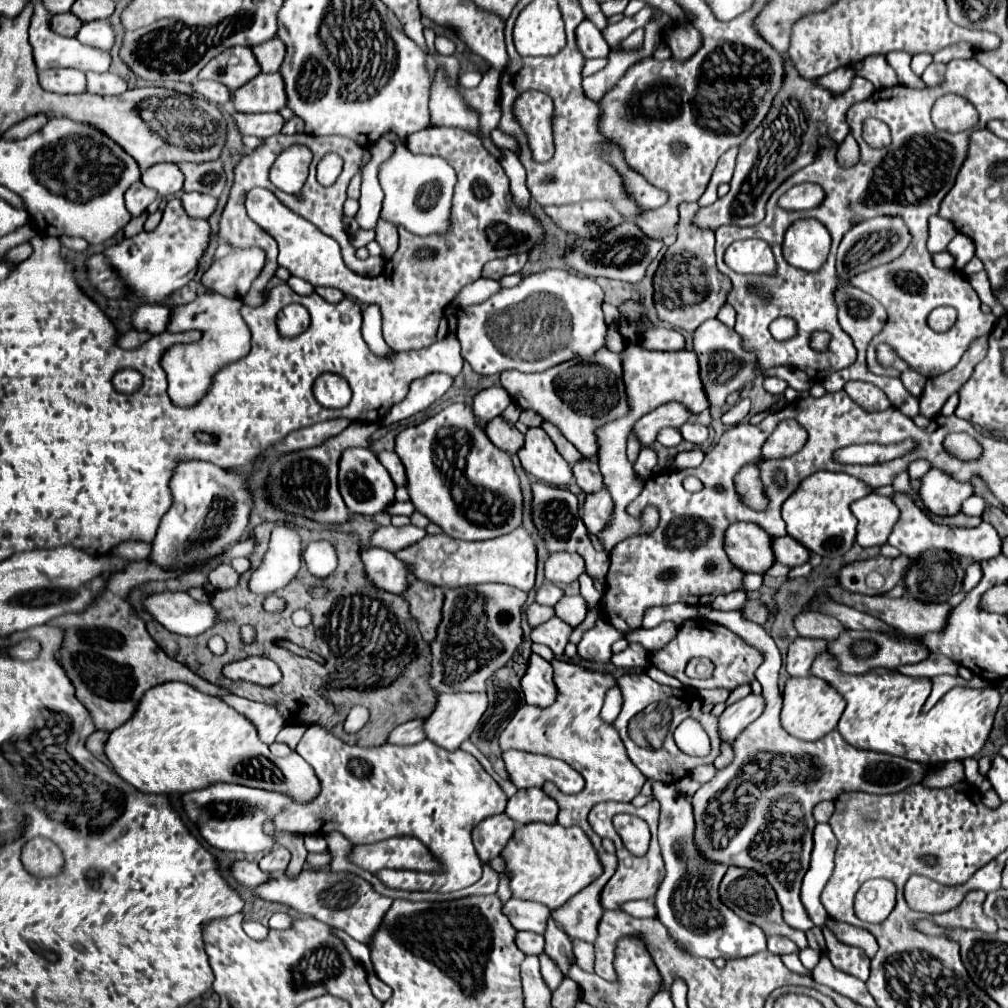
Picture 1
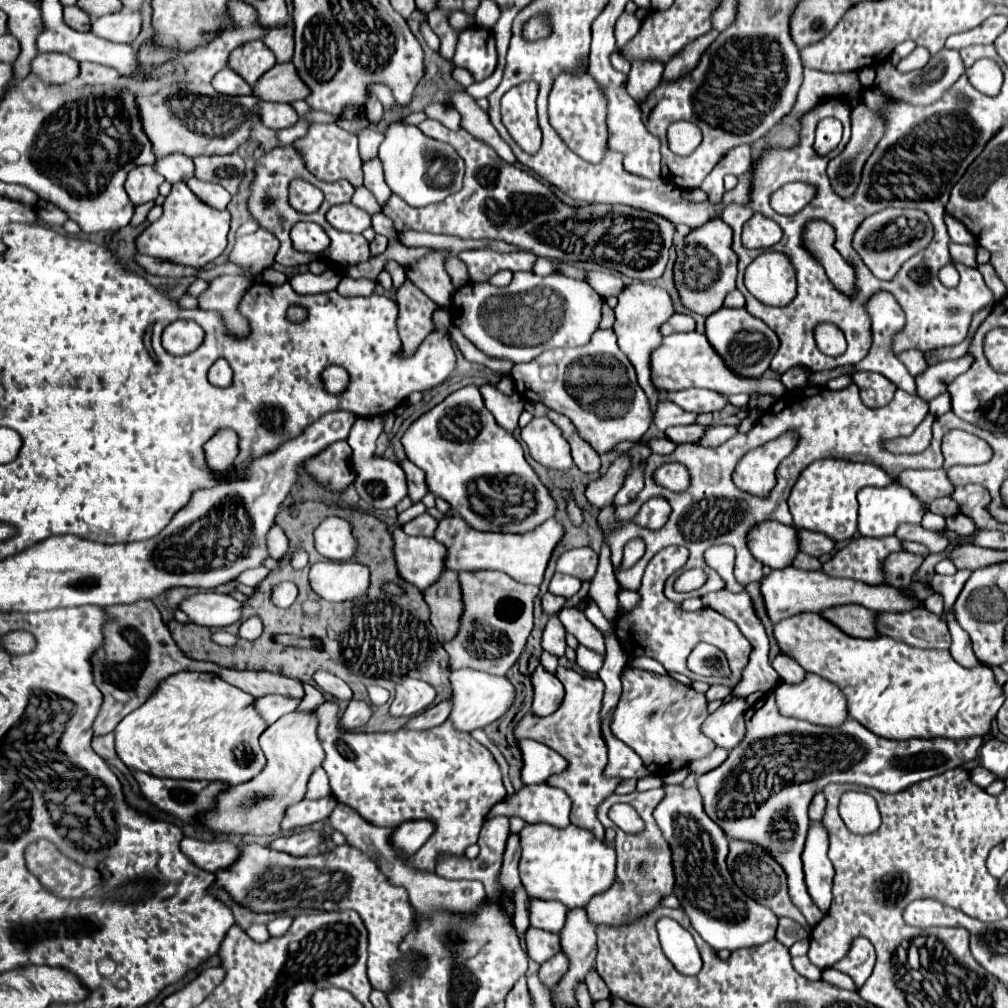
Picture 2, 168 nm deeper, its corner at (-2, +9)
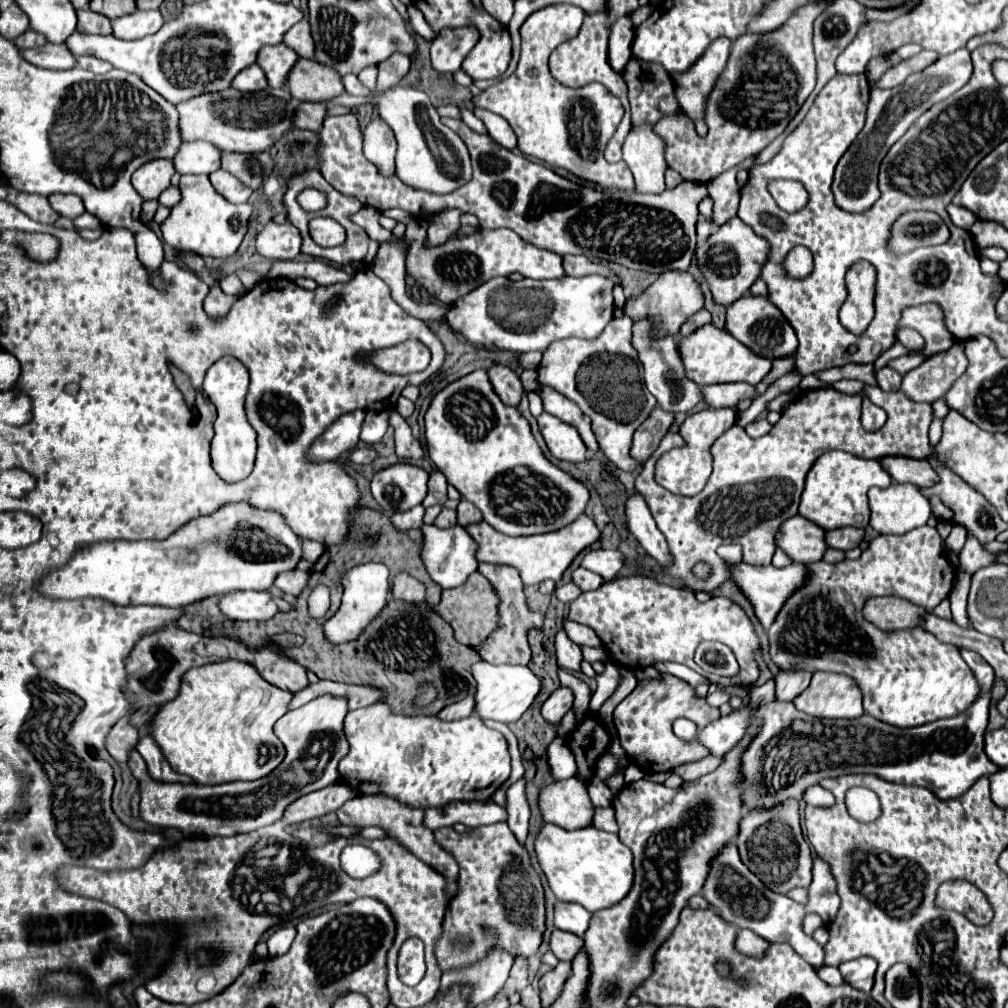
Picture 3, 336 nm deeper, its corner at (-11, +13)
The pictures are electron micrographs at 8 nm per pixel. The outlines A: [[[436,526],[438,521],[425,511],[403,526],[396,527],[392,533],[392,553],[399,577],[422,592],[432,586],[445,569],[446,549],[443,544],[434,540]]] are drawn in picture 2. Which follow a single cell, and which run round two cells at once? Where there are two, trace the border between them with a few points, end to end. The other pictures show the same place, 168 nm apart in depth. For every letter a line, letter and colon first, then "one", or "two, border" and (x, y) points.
A: two, border (400, 526), (402, 531), (409, 535), (433, 537)

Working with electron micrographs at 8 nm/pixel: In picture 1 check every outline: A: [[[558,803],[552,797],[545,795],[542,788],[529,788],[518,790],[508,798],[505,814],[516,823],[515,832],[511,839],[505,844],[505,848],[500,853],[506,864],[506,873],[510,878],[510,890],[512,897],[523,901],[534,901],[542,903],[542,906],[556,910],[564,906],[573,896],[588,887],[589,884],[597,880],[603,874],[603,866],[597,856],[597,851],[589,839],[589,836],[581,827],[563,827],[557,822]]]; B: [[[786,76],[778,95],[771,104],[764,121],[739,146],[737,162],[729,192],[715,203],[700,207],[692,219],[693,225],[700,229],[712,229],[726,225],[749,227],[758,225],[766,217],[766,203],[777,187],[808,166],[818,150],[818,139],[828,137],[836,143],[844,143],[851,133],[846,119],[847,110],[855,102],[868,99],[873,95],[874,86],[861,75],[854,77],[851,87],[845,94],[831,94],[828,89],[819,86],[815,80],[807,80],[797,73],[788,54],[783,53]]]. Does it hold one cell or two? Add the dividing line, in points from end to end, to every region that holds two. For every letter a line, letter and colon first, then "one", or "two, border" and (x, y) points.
A: two, border (557, 823), (549, 824), (536, 821), (516, 826)
B: one

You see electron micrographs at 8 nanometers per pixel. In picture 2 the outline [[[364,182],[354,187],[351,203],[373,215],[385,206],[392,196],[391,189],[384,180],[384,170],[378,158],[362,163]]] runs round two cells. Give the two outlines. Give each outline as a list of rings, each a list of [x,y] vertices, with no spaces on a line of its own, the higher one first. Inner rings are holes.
[[[379,157],[370,162],[362,163],[362,175],[364,175],[362,186],[373,194],[380,209],[382,209],[392,193],[384,180],[384,170]]]
[[[360,185],[360,187],[354,187],[351,203],[365,210],[365,212],[368,212],[370,215],[376,214],[376,212],[380,212],[381,210],[373,194],[362,185]]]

